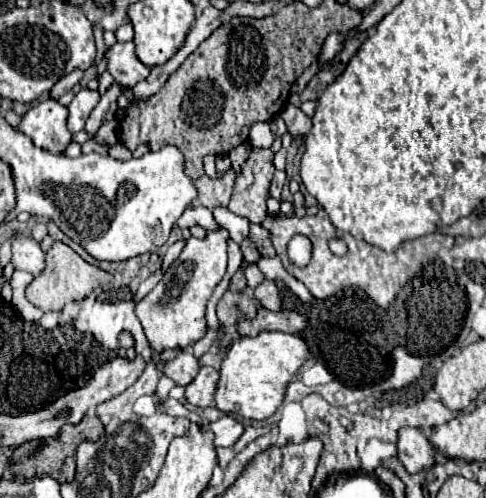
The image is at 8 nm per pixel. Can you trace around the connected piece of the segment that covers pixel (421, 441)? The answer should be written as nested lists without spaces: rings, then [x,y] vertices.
[[[407,427],[399,429],[397,437],[397,459],[403,463],[403,467],[409,473],[423,471],[435,463],[433,459],[433,447],[425,435],[421,435],[419,429]]]

